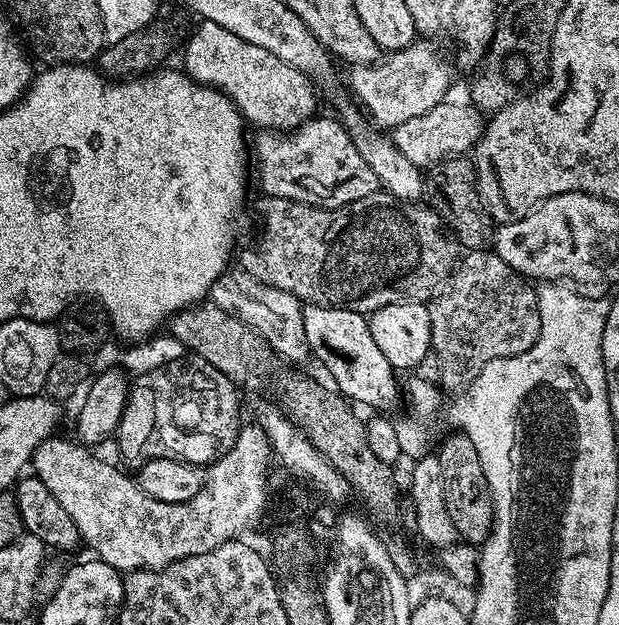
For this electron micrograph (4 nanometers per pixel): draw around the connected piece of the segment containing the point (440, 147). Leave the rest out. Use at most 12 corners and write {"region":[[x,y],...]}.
{"region":[[447,100],[393,127],[420,168],[469,155],[482,139],[477,106]]}

